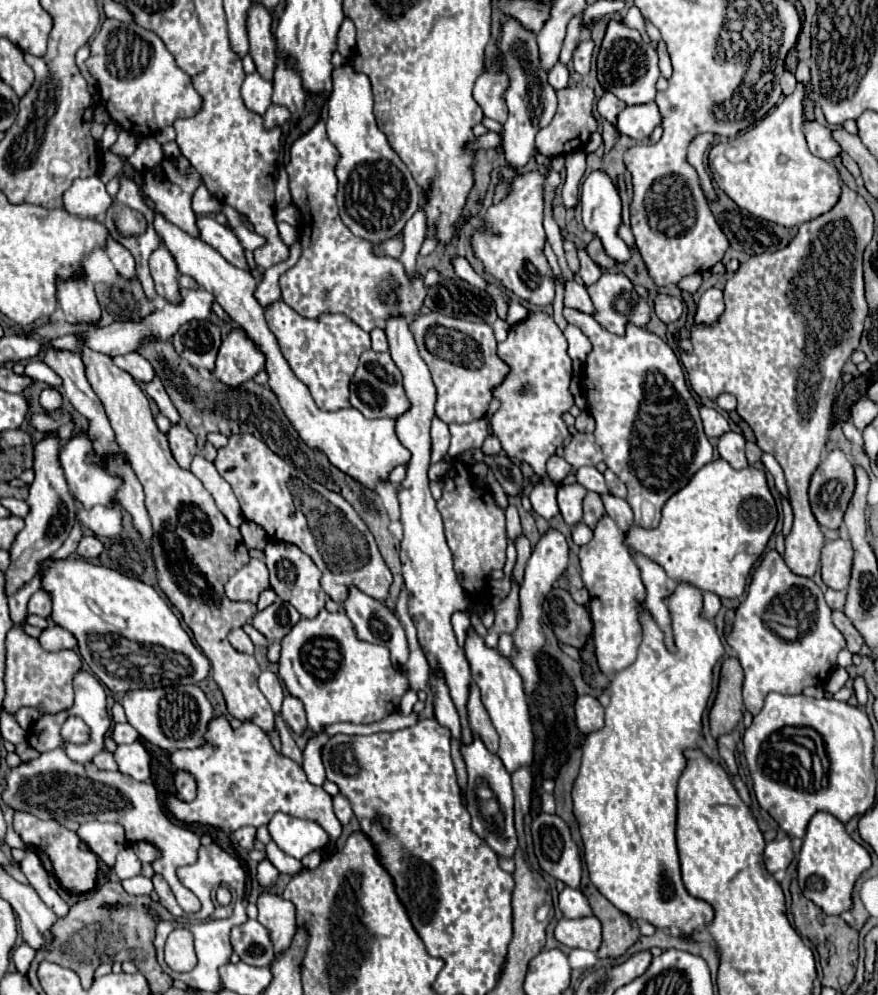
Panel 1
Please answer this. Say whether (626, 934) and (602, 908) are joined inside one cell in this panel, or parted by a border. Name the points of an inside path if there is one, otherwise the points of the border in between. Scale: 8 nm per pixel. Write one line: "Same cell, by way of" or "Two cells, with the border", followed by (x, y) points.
Same cell, by way of (619, 917)

